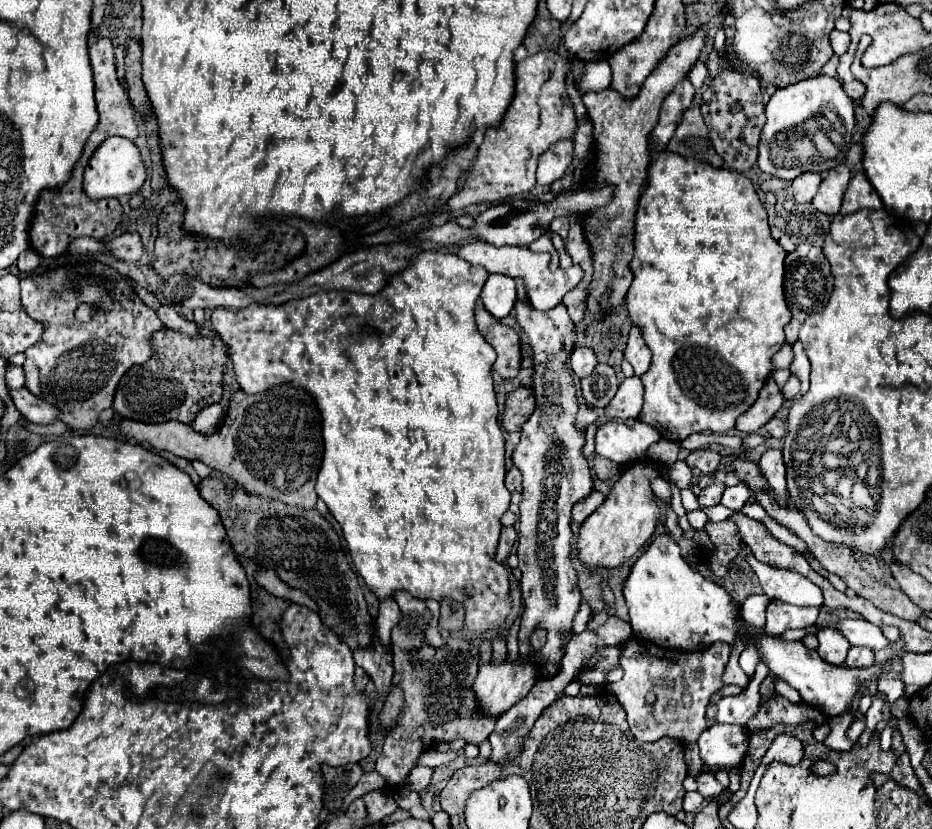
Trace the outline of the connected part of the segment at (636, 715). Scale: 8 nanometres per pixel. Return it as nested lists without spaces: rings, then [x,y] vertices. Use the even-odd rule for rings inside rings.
[[[638,636],[628,638],[628,642],[624,642],[622,654],[620,654],[620,666],[624,670],[624,678],[616,684],[608,684],[608,692],[612,692],[620,700],[620,704],[624,706],[634,738],[642,740],[642,742],[656,742],[664,736],[670,736],[670,738],[680,740],[680,742],[696,742],[696,736],[700,736],[700,732],[704,728],[708,728],[708,722],[704,722],[704,718],[706,718],[706,706],[710,702],[710,696],[714,692],[720,692],[724,686],[722,674],[724,674],[724,668],[728,664],[730,650],[732,648],[728,648],[728,644],[716,642],[710,648],[704,648],[698,652],[678,652],[678,650],[660,648],[654,642],[648,642],[648,640],[638,638]],[[650,692],[654,692],[654,696],[656,696],[656,700],[652,704],[646,702],[646,696]],[[664,718],[670,726],[662,724]]]

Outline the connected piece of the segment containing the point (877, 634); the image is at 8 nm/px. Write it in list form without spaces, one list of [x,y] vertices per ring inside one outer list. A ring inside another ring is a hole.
[[[846,618],[838,624],[838,630],[844,632],[844,636],[848,638],[848,642],[852,646],[866,646],[866,648],[872,648],[872,650],[882,650],[890,644],[890,640],[886,640],[882,630],[868,620]]]

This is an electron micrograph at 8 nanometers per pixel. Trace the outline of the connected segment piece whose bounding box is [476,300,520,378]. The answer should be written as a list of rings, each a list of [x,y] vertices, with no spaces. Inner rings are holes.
[[[478,300],[476,302],[476,322],[478,322],[478,330],[480,334],[486,338],[486,342],[490,342],[498,354],[492,372],[500,374],[502,378],[514,378],[520,370],[520,338],[518,334],[508,328],[502,326],[496,318],[492,318],[484,304]]]

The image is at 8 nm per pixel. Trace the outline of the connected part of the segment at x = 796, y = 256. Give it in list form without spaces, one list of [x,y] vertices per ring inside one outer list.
[[[800,244],[794,252],[786,256],[786,276],[784,276],[784,294],[788,308],[792,310],[792,320],[786,326],[786,342],[794,344],[798,340],[798,330],[804,324],[804,320],[810,314],[818,314],[824,310],[824,306],[830,300],[834,286],[834,276],[830,270],[830,264],[822,252],[822,248],[816,248],[812,244]]]

